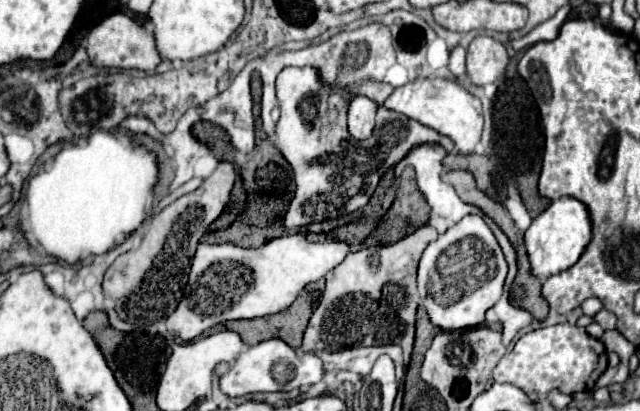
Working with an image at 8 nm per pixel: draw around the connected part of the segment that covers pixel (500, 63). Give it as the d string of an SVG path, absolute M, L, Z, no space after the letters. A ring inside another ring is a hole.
M476 36L468 48L466 56L466 72L472 84L484 86L496 82L500 74L504 74L508 64L506 46L490 36Z

